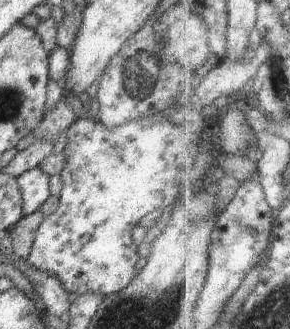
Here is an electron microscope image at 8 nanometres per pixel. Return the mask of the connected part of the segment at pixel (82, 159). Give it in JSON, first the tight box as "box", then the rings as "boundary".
{"box":[26,112,204,298],"boundary":[[[165,112],[115,127],[105,127],[99,119],[81,119],[75,121],[66,133],[67,145],[62,153],[67,156],[67,163],[60,173],[63,189],[58,195],[58,207],[41,221],[26,261],[45,275],[55,277],[67,293],[77,296],[94,293],[103,298],[109,297],[125,289],[135,279],[135,263],[139,257],[131,239],[133,227],[147,213],[163,209],[177,199],[179,165],[185,165],[185,161],[195,165],[193,185],[196,192],[202,184],[204,156],[195,154],[195,151],[200,150],[193,129],[191,133],[185,133],[185,129],[173,125],[173,116],[168,117]]]}

